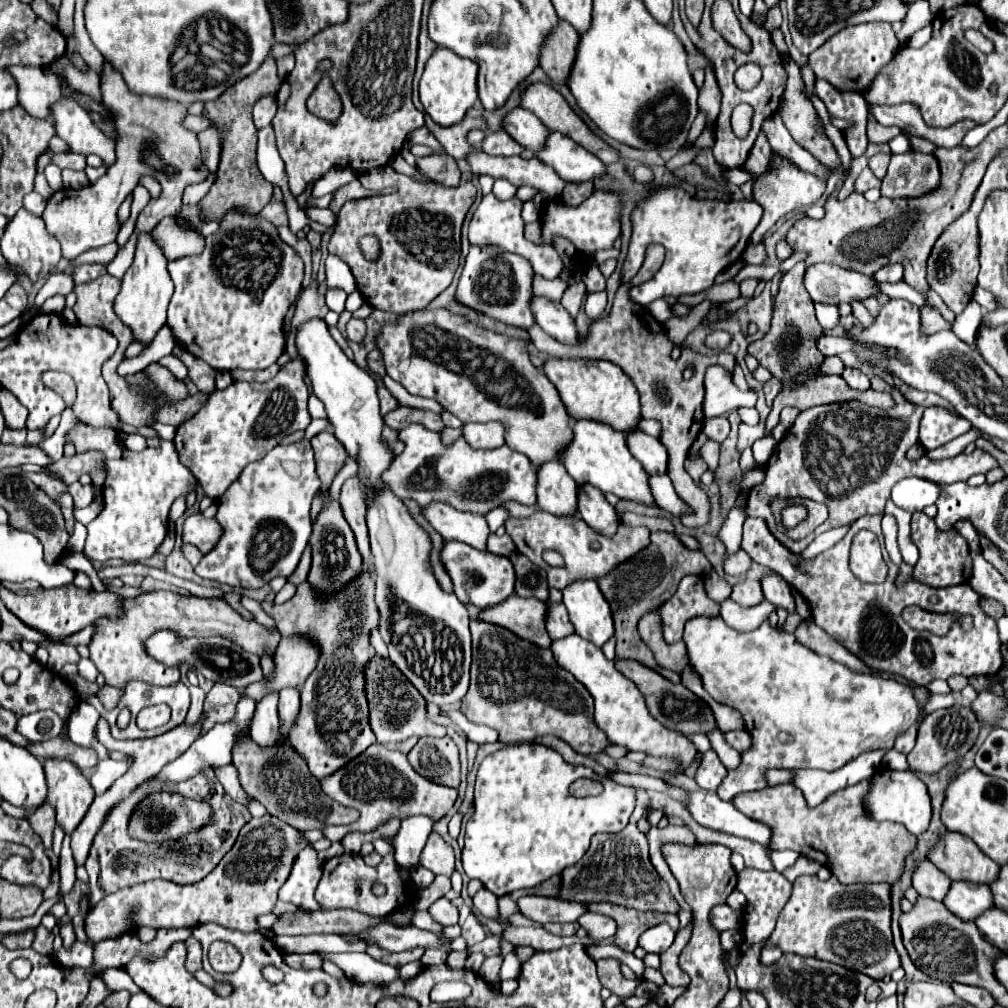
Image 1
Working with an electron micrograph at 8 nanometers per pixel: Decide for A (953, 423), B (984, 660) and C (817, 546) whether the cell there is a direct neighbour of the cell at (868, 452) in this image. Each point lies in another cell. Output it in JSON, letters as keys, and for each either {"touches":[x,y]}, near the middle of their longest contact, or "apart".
{"A":{"touches":[919,425]},"B":{"touches":[774,534]},"C":{"touches":[838,526]}}

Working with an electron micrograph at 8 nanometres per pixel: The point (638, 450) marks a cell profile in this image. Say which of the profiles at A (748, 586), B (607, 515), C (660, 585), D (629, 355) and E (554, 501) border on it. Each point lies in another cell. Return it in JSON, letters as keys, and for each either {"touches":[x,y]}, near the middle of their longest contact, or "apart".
{"A":"apart","B":"apart","C":"apart","D":{"touches":[667,453]},"E":"apart"}

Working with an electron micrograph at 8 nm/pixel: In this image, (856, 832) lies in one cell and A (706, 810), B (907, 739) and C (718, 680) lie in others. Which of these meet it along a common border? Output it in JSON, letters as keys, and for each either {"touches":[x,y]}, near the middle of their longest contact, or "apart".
{"A":{"touches":[753,820]},"B":"apart","C":{"touches":[749,791]}}

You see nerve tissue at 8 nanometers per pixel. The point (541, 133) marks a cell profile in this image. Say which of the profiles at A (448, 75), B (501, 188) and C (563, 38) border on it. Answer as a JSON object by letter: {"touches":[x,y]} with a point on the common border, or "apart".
{"A":"apart","B":"apart","C":"apart"}

